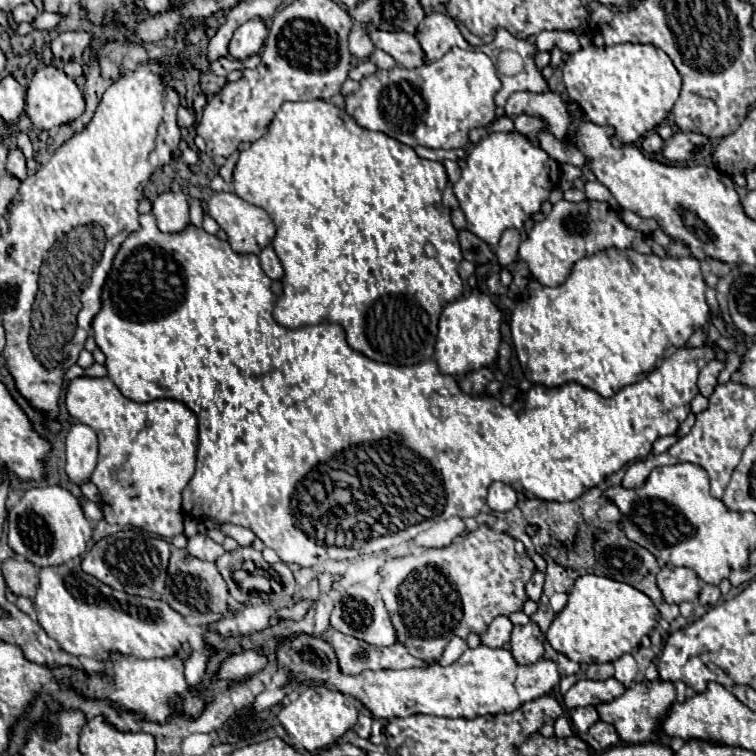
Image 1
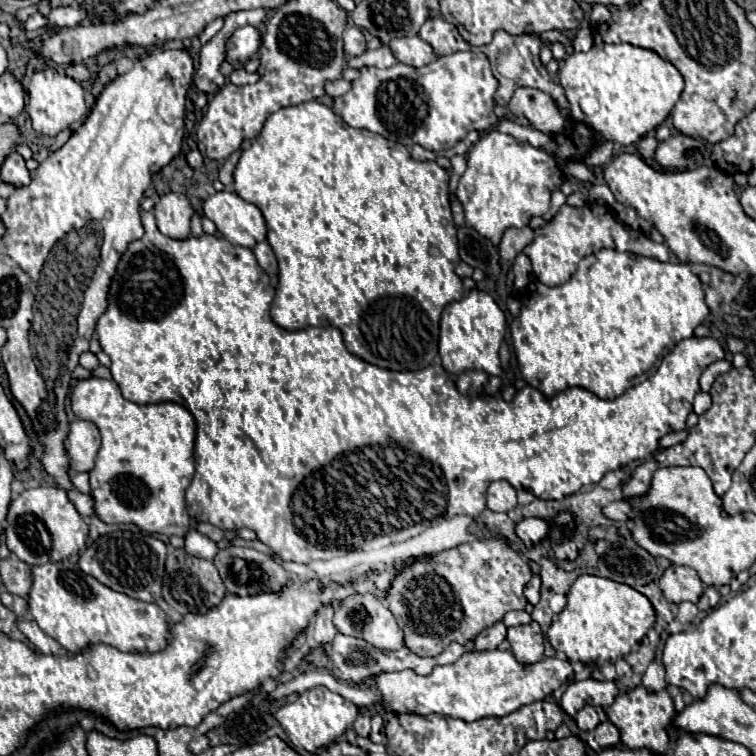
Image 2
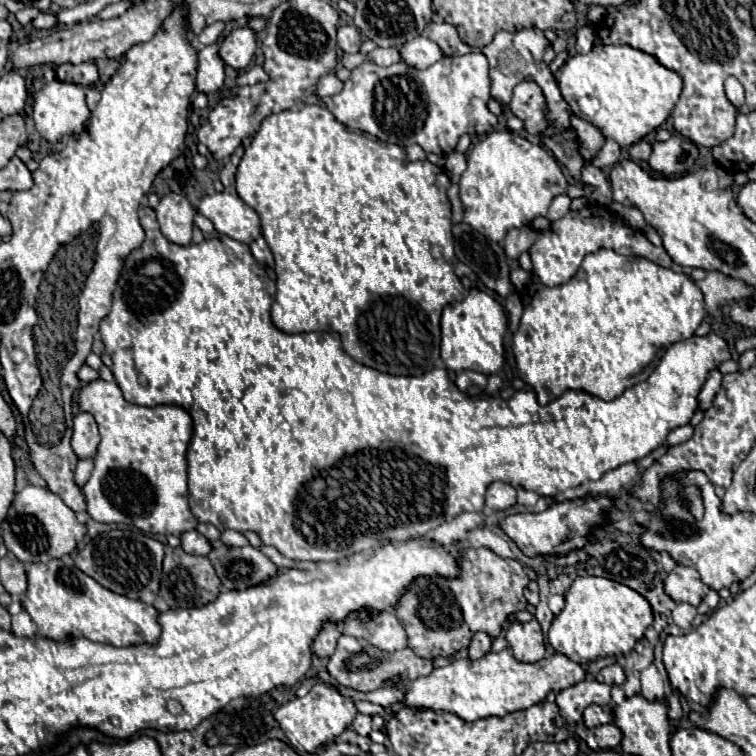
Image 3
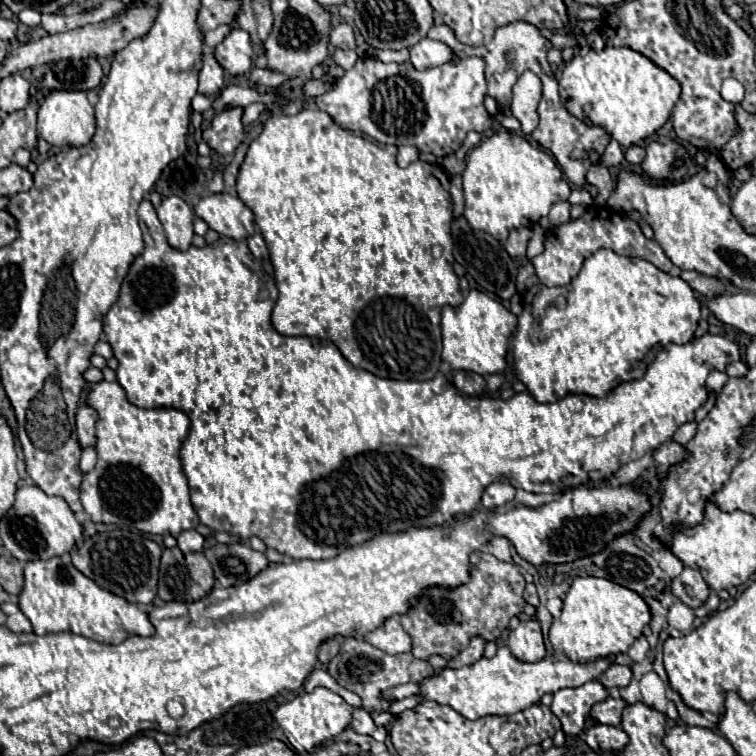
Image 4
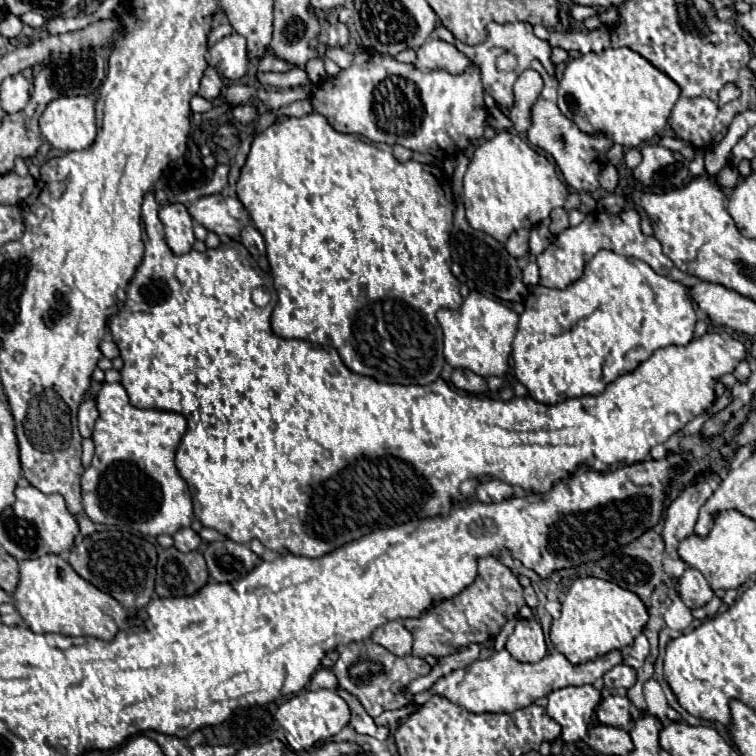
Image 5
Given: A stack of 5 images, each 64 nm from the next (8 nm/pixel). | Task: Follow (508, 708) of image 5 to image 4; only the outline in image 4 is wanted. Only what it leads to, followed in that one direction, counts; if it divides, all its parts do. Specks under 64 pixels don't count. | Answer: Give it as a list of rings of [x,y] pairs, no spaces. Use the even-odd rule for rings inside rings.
[[[500,648],[496,656],[482,658],[470,666],[462,668],[444,668],[424,680],[418,682],[418,696],[422,700],[434,700],[442,706],[450,706],[456,712],[460,712],[468,720],[476,720],[482,716],[508,716],[516,714],[524,708],[530,708],[532,704],[538,704],[540,698],[548,692],[558,692],[562,688],[576,688],[590,680],[596,680],[608,666],[612,664],[612,658],[602,658],[596,662],[578,664],[572,662],[564,652],[554,652],[552,656],[542,658],[540,662],[522,662],[510,654],[510,650]]]

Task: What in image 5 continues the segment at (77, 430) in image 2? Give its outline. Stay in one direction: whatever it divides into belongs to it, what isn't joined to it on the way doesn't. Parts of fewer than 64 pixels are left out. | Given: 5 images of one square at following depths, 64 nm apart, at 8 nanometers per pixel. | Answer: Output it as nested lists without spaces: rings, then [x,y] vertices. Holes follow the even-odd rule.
[[[90,398],[90,400],[84,400],[84,402],[80,404],[80,410],[78,410],[78,428],[80,428],[80,436],[82,436],[82,438],[90,438],[90,436],[92,436],[96,418],[98,418],[96,402],[94,402],[92,398]]]

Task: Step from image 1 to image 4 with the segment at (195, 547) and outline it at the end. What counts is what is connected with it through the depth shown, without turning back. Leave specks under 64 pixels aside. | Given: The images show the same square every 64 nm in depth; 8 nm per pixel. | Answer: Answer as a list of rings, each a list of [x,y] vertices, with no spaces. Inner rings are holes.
[[[184,530],[178,534],[178,548],[182,552],[202,552],[204,550],[204,542],[206,538],[202,534],[198,534],[196,530]]]

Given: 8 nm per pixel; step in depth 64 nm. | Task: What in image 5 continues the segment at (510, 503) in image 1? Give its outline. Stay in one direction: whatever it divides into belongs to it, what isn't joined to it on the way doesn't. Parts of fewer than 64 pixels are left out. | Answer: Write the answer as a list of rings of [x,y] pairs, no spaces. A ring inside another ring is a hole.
[[[490,480],[490,482],[484,482],[478,486],[476,498],[484,504],[494,504],[494,502],[512,498],[512,494],[514,494],[514,488],[510,484],[502,482],[502,480]]]

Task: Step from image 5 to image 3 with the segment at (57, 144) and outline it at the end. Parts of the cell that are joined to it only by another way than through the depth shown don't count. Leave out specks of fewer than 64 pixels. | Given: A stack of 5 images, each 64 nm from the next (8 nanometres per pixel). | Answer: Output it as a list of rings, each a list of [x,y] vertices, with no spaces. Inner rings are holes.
[[[32,80],[32,96],[34,96],[34,104],[32,104],[32,118],[34,118],[34,126],[40,132],[42,138],[46,138],[48,142],[58,142],[62,136],[68,134],[76,134],[84,130],[84,124],[90,116],[90,110],[86,106],[84,100],[84,90],[78,84],[70,84],[70,82],[60,82],[60,80],[44,80],[44,86],[34,90],[34,80]]]

